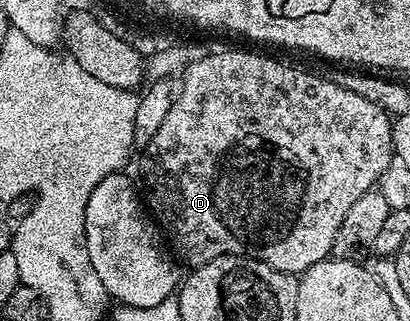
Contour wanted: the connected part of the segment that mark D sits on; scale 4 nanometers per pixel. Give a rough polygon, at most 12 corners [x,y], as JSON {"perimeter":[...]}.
{"perimeter":[[248,49],[182,70],[142,201],[188,267],[329,260],[393,118]]}

